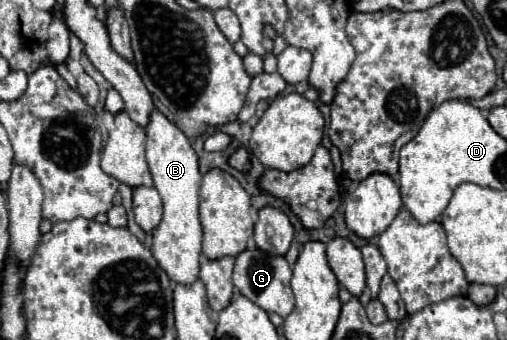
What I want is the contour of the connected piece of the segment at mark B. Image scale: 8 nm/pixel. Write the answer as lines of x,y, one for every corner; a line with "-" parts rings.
157,109
151,113
151,123
147,127
147,163
153,175
155,189
163,199
163,219
153,229
153,257
165,269
171,281
191,285
199,275
201,261
201,223
199,223
199,187
201,171
197,165
197,155
183,135
183,131
171,123

